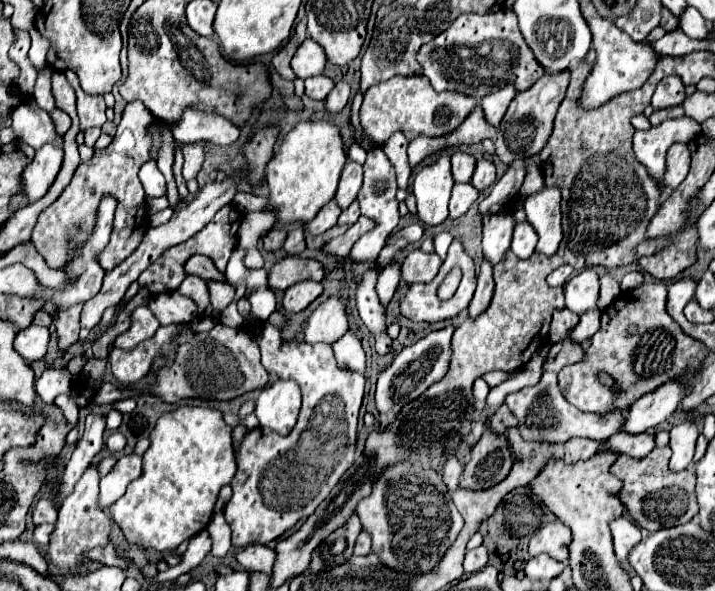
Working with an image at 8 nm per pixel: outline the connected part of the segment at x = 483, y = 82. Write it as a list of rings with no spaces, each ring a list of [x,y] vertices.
[[[499,10],[485,16],[461,14],[451,24],[451,28],[447,28],[429,44],[421,46],[417,60],[423,68],[423,74],[437,92],[451,90],[475,98],[483,98],[503,88],[507,82],[513,82],[517,90],[529,90],[533,82],[545,74],[525,44],[515,12],[511,10]]]

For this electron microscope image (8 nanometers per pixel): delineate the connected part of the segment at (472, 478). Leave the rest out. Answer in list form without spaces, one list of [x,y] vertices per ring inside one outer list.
[[[485,430],[471,450],[471,460],[459,478],[459,486],[467,490],[487,490],[505,480],[511,466],[513,460],[507,442],[491,430]]]

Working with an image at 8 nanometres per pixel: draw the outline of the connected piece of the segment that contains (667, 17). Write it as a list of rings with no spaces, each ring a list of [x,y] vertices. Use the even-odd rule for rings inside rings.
[[[662,6],[662,17],[661,17],[661,22],[660,26],[666,31],[666,32],[671,32],[676,27],[678,27],[679,20],[667,8]]]

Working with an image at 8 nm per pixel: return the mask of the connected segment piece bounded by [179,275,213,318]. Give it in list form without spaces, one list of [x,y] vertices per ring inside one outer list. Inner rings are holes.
[[[187,275],[181,286],[179,292],[183,296],[189,296],[195,304],[197,304],[197,312],[199,316],[209,316],[211,314],[211,304],[209,304],[209,290],[207,290],[207,283],[202,278],[195,275]]]

